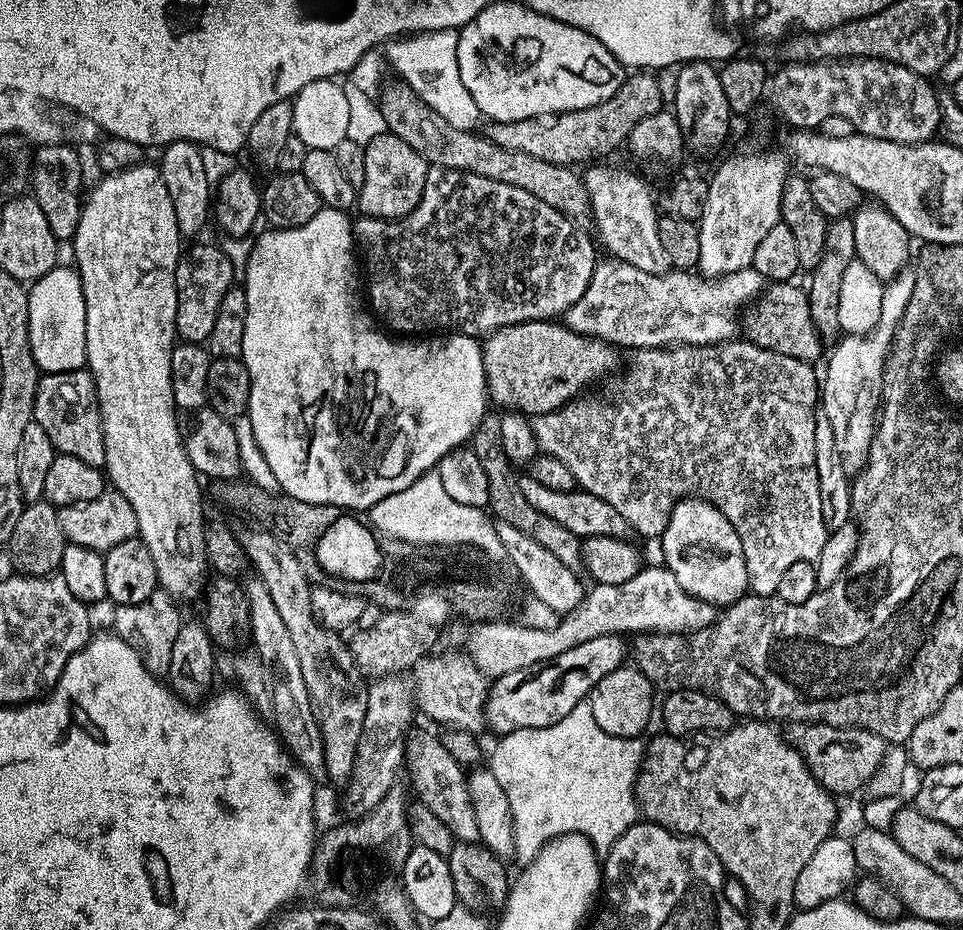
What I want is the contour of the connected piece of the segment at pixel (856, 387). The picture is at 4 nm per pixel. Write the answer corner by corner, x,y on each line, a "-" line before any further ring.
911,267
895,273
892,279
884,284
882,312
878,314
874,330
870,330
865,336
845,335
835,345
837,348
833,350
824,372
822,368
822,412
830,420
835,441
838,442
838,454
842,454
844,468
849,474
859,472
868,461
868,450
878,423
878,389
882,383
884,363
888,351
892,349
892,336
896,333
896,327
900,325
906,302
910,302
915,277
916,273

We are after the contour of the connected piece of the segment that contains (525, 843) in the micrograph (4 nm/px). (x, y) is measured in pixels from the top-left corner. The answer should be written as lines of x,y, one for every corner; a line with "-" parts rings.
577,710
566,714
554,726
514,730
501,735
492,752
490,767
494,778
506,790
510,801
510,814
514,822
514,857
517,865
534,862
544,847
555,836
582,834
597,850
607,850
632,824
637,823
636,776
644,760
646,747
643,739
611,737
606,734
589,710

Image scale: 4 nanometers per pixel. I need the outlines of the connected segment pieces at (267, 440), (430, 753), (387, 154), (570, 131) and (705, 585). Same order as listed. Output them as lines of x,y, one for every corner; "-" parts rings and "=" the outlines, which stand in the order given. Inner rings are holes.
321,207
320,212
314,214
314,218
310,218
310,222
302,222
302,226
294,226
293,228
269,227
267,229
268,232
262,233
260,237
255,237
252,252
248,258
248,265
246,265
242,277
242,287
246,294
246,331
242,333
242,350
240,351
239,359
243,360
246,370
250,374
250,402
248,403
246,415
250,418
250,426
254,426
254,438
258,442
258,450
262,450
262,454
266,458
266,466
270,466
279,491
284,491
281,493
285,497
300,501
301,505
329,504
330,506
346,508
349,512
360,514
367,509
373,508
378,502
382,502
382,498
390,498
390,494
398,494
398,490
406,490
406,486
410,486
410,482
422,478
422,474
433,471
439,465
443,456
453,452
455,448
467,445
482,422
485,412
489,411
490,401
488,398
488,387
486,386
486,374
484,373
484,349
477,337
440,334
437,335
440,336
437,340
428,340
432,338
397,338
395,335
389,334
377,323
373,313
366,307
366,300
362,295
362,276
358,271
358,245
352,235
354,220
353,217
350,218
348,216
351,215
343,208
=
413,731
406,745
406,770
412,774
412,784
416,787
414,796
446,825
446,830
458,842
479,841
478,818
474,806
470,803
470,790
466,768
454,760
453,755
442,746
440,736
431,736
428,732
=
391,134
383,135
364,144
366,182
362,182
358,189
358,208
365,216
397,220
418,206
430,165
422,158
422,154
418,154
418,150
414,150
414,146
406,146
402,138
=
636,70
622,82
622,86
617,92
610,94
610,98
606,98
606,102
598,102
598,106
586,106
582,110
574,110
573,112
557,112
555,116
535,116
534,118
526,118
522,122
492,122
487,125
489,128
486,129
486,135
488,139
506,150
518,150
522,154
534,154
534,158
542,158
542,162
554,162
555,164
567,164
569,166
580,166
576,164
584,163
584,165
587,165
592,162
587,162
587,160
592,160
595,156
606,156
620,147
623,149
628,143
628,135
634,130
634,126
638,126
638,122
642,122
642,118
646,118
650,114
658,114
663,108
661,87
658,86
655,75
648,70
=
685,498
672,508
664,532
658,538
664,551
663,563
678,578
678,586
694,598
707,604
727,606
735,604
749,591
746,560
742,554
742,542
734,526
708,500

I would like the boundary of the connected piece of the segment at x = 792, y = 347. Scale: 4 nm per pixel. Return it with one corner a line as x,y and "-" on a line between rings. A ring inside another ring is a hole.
796,282
769,283
752,310
742,320
742,332
748,343
756,344
762,350
774,350
774,354
786,354
786,358
816,362
822,341
814,326
814,318
810,318
808,293
801,285
799,288

